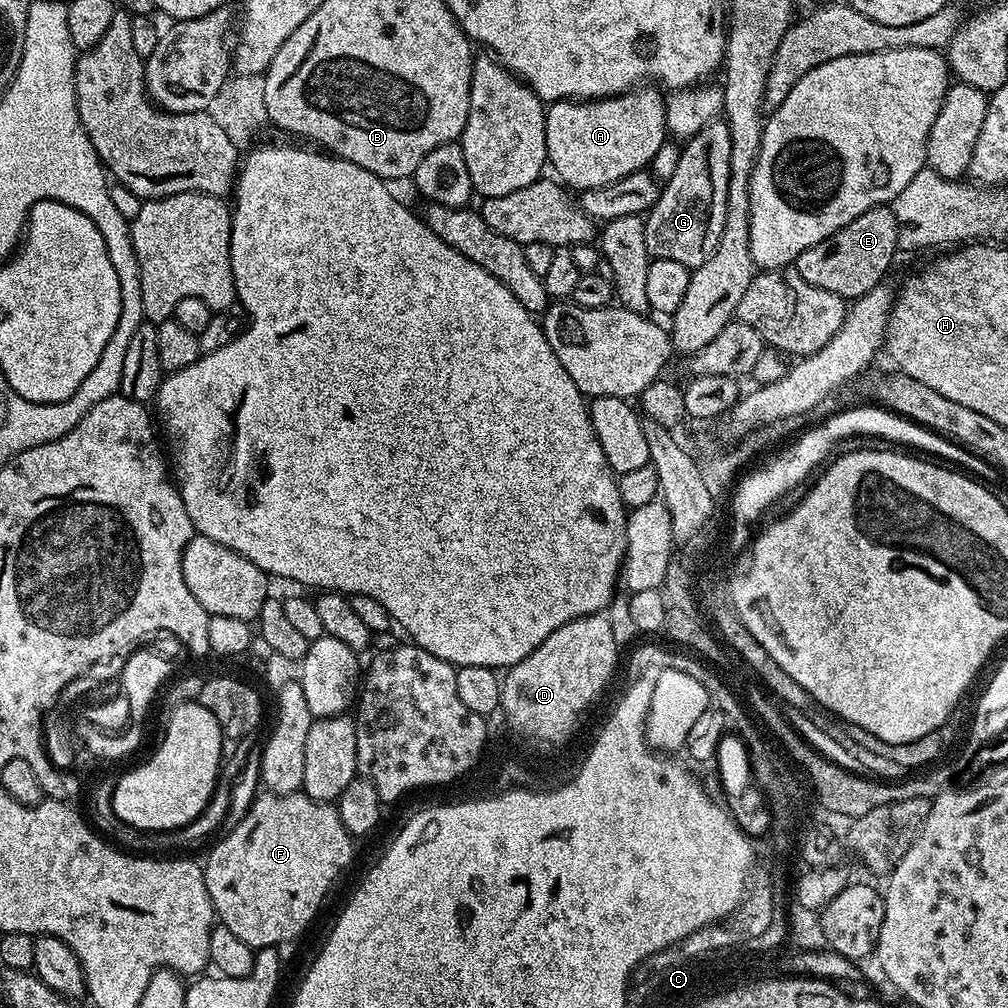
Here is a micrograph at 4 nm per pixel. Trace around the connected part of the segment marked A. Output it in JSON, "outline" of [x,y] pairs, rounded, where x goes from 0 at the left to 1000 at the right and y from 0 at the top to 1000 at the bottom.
{"outline":[[[635,85],[616,95],[598,99],[554,99],[543,104],[540,112],[542,121],[542,149],[544,163],[553,171],[551,174],[564,188],[596,187],[613,181],[630,171],[638,171],[644,166],[661,141],[661,117],[659,116],[660,96],[647,85]]]}

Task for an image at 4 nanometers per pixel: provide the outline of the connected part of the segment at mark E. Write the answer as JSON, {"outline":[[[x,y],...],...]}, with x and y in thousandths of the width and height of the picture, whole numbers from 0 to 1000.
{"outline":[[[884,205],[864,206],[859,208],[859,212],[847,216],[847,220],[835,224],[823,236],[812,240],[812,244],[792,252],[788,269],[800,276],[804,284],[812,284],[812,288],[823,288],[823,292],[831,292],[838,300],[844,300],[880,275],[877,273],[885,257],[891,254],[890,240],[891,220]]]}

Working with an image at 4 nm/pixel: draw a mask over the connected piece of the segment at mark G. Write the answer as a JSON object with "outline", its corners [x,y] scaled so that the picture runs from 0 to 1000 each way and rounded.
{"outline":[[[711,117],[682,136],[675,148],[669,177],[656,186],[653,200],[641,211],[639,223],[644,255],[665,256],[665,260],[677,260],[684,268],[696,264],[696,260],[708,252],[712,236],[716,236],[723,181],[724,129],[721,119]]]}

